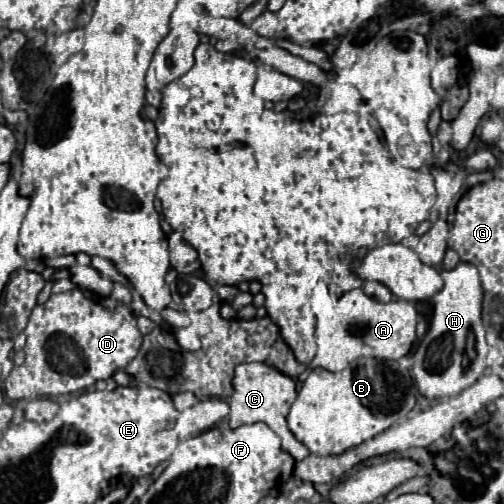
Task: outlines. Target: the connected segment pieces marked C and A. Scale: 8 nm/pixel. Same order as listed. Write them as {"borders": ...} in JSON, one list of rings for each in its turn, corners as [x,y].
{"borders":[[[[240,364],[234,370],[232,386],[234,386],[234,394],[230,398],[230,416],[228,416],[228,424],[232,428],[238,428],[242,424],[264,422],[264,424],[270,426],[270,430],[274,430],[280,436],[282,450],[288,452],[296,462],[304,460],[310,454],[310,450],[306,446],[302,446],[290,434],[288,426],[286,426],[288,410],[290,410],[292,402],[296,400],[296,382],[290,376],[270,368],[266,364]]],[[[318,284],[312,292],[312,312],[316,316],[316,344],[318,352],[312,366],[340,372],[358,358],[376,356],[382,360],[400,360],[410,354],[416,340],[418,310],[408,300],[380,302],[366,296],[360,288],[332,300],[328,288]]]]}

